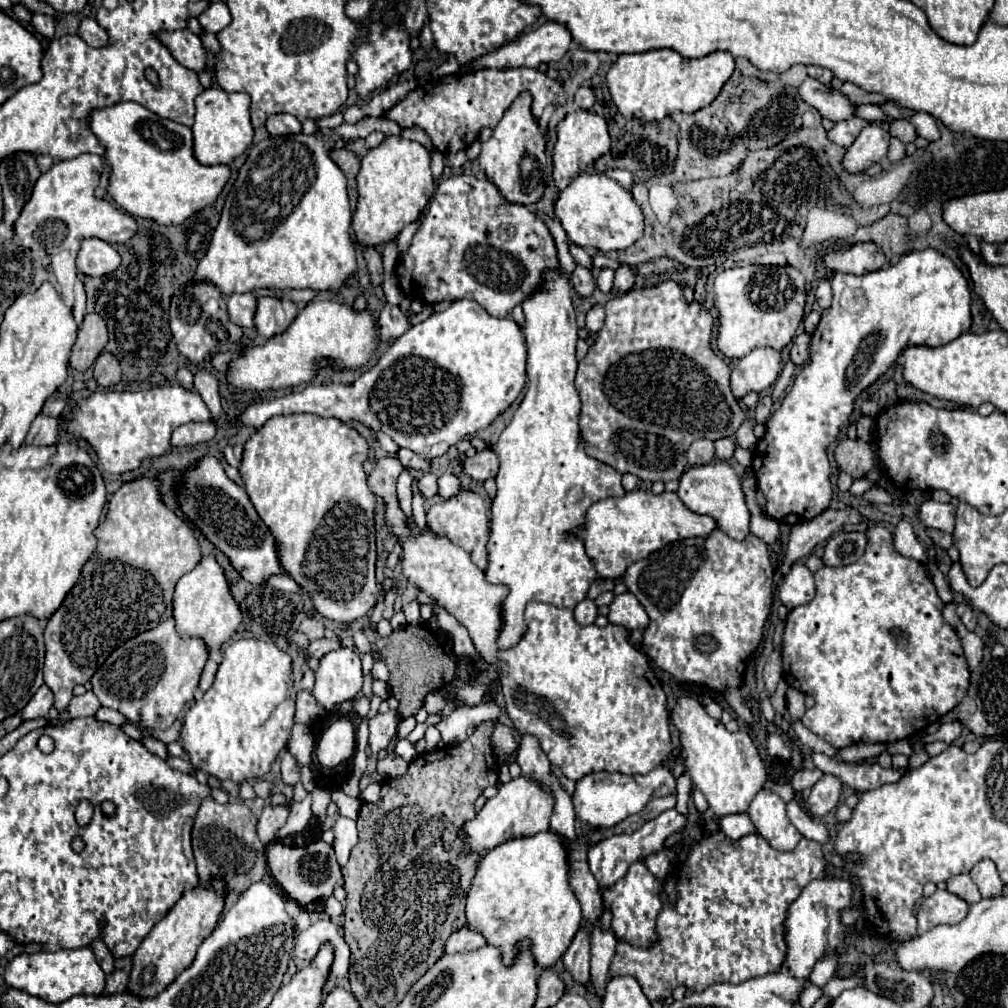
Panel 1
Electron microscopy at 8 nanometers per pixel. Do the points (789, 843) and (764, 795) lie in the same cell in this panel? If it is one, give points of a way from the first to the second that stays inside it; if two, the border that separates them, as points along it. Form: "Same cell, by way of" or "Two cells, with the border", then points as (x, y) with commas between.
Same cell, by way of (787, 843)

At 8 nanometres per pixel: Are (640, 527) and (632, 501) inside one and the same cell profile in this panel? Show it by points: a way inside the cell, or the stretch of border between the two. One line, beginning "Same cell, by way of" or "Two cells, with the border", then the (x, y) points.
Same cell, by way of (639, 514)

